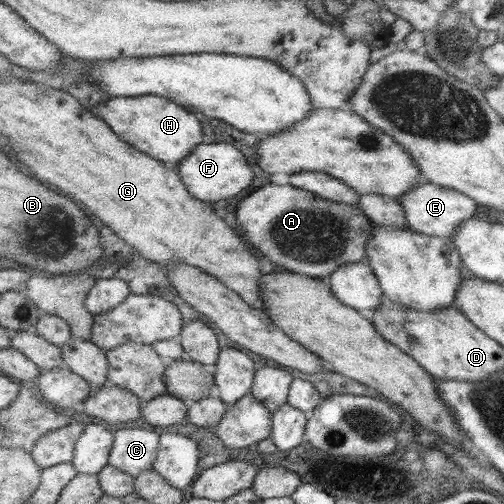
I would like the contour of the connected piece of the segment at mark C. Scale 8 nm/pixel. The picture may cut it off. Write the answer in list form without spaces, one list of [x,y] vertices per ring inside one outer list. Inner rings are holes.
[[[127,426],[117,429],[114,435],[109,465],[118,467],[135,478],[154,469],[161,445],[159,434]]]

